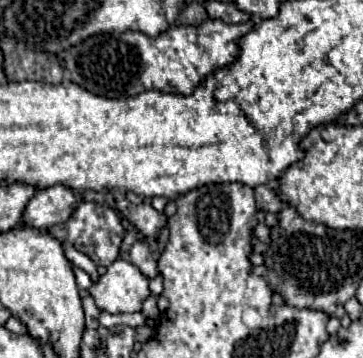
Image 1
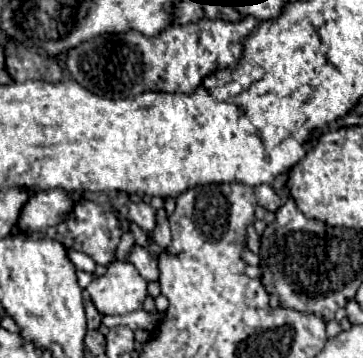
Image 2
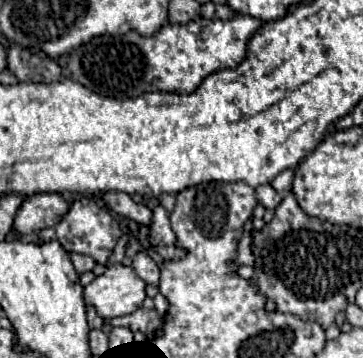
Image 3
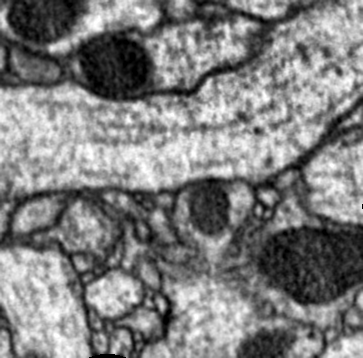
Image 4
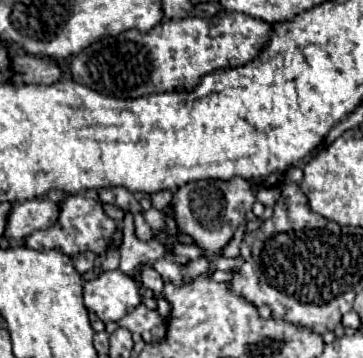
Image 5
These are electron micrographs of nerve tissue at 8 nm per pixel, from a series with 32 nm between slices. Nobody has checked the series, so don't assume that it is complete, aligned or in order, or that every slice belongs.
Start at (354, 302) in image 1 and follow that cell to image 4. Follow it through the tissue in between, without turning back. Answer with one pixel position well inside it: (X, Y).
(353, 317)

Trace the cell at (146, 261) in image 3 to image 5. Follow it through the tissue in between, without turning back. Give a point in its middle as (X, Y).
(151, 278)

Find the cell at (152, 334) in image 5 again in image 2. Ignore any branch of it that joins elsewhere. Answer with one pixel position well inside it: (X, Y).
(140, 319)

